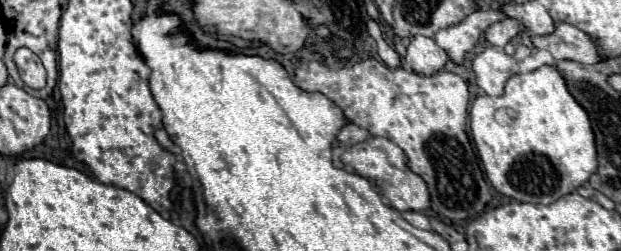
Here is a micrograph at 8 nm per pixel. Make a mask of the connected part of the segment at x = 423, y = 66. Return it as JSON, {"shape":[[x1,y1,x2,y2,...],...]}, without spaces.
{"shape":[[418,35,408,45,408,53,404,59,406,59,406,65,410,65,416,73,432,75,432,73,438,73,440,69,444,69,448,55,430,37]]}

